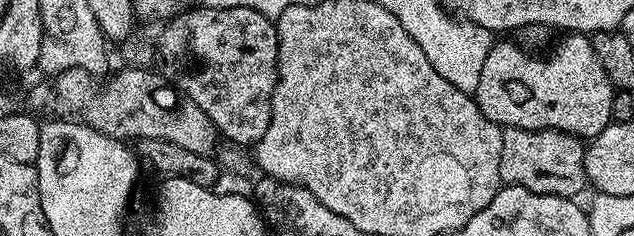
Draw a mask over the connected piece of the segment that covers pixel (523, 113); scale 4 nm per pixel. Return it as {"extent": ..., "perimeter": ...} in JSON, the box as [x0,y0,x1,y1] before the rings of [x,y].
{"extent":[473,33,617,141],"perimeter":[[[567,33],[562,38],[544,59],[530,55],[527,52],[530,50],[518,42],[492,42],[489,57],[485,57],[485,66],[481,69],[481,81],[477,81],[477,89],[473,92],[475,104],[489,121],[502,128],[564,131],[584,141],[594,139],[597,133],[601,133],[601,129],[613,122],[613,97],[617,89],[609,81],[605,69],[601,69],[601,61],[597,61],[597,53],[590,38],[583,33]]]}

